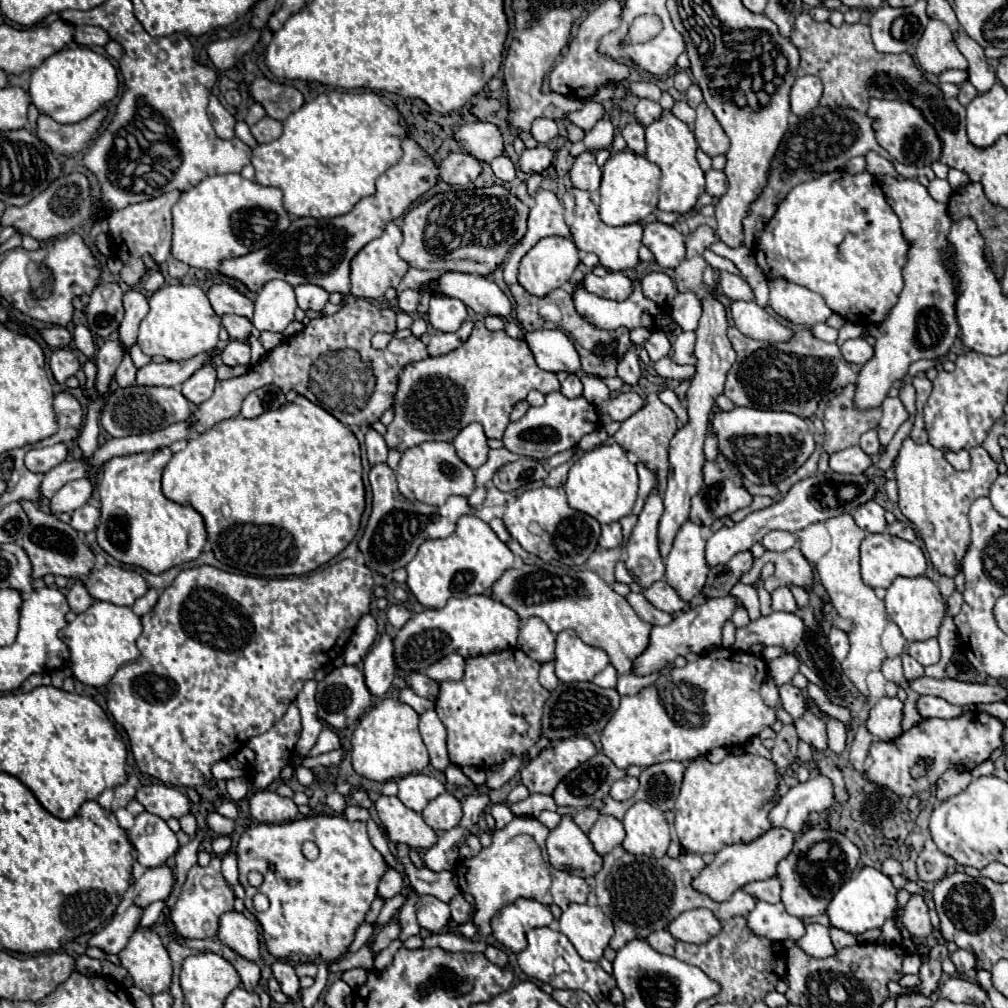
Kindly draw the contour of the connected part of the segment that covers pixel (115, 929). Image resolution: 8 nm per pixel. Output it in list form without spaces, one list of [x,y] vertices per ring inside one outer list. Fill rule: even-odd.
[[[130,905],[122,915],[114,915],[108,927],[92,935],[88,941],[88,947],[98,947],[108,955],[118,955],[126,947],[132,931],[138,927],[140,915],[142,915],[142,909],[136,905]]]

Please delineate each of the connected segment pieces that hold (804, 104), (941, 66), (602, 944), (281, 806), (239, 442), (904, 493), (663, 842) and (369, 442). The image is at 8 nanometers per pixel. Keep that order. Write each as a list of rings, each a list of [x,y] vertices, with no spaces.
[[[814,75],[798,77],[794,87],[792,87],[792,93],[790,93],[792,113],[798,115],[798,117],[808,115],[818,105],[820,97],[822,97],[822,83],[820,83],[820,79],[816,79]]]
[[[930,19],[924,35],[916,47],[916,59],[926,73],[940,75],[946,69],[966,69],[968,63],[964,55],[960,55],[956,43],[952,43],[952,31],[940,23]]]
[[[570,905],[560,917],[560,931],[570,939],[578,955],[586,961],[600,961],[614,935],[612,921],[598,905]]]
[[[258,791],[250,799],[250,813],[260,823],[288,823],[300,815],[292,799],[280,797],[274,791]]]
[[[298,395],[292,403],[286,403],[284,407],[274,409],[274,411],[266,411],[264,415],[260,415],[256,419],[244,419],[244,417],[226,419],[226,421],[214,425],[212,429],[208,429],[204,435],[192,437],[188,441],[186,449],[178,451],[166,465],[164,475],[162,475],[162,491],[170,501],[180,503],[180,505],[190,505],[204,517],[208,541],[210,541],[212,551],[220,563],[224,563],[240,573],[248,573],[248,575],[256,575],[256,577],[302,575],[302,573],[310,573],[310,571],[318,569],[320,565],[324,565],[332,557],[336,557],[354,539],[354,535],[360,527],[360,517],[364,511],[360,445],[358,445],[358,439],[354,437],[354,433],[346,425],[342,425],[336,417],[332,417],[322,407],[310,403],[306,397]]]
[[[908,437],[894,461],[900,511],[924,539],[934,569],[952,579],[962,569],[962,559],[970,547],[968,509],[978,497],[988,495],[990,485],[998,477],[998,463],[984,451],[984,447],[970,449],[970,457],[970,469],[956,471],[940,449],[934,449],[930,443],[918,445]]]
[[[638,801],[626,811],[622,823],[626,829],[622,847],[628,853],[648,857],[666,855],[670,845],[670,827],[664,811],[646,801]]]
[[[368,431],[368,433],[366,433],[366,451],[368,451],[368,461],[370,461],[370,465],[386,463],[388,447],[386,447],[386,443],[384,443],[384,437],[378,435],[376,431]]]

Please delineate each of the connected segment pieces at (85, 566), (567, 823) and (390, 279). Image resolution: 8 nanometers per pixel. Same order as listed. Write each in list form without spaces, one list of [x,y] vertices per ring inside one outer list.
[[[18,501],[18,503],[22,505],[22,509],[26,511],[26,515],[30,519],[30,531],[24,537],[22,547],[30,557],[30,563],[32,563],[32,569],[34,569],[32,571],[34,579],[44,577],[48,573],[62,575],[62,577],[68,577],[68,579],[82,579],[94,569],[94,553],[82,541],[84,537],[78,531],[74,531],[68,523],[58,521],[56,515],[42,513],[38,509],[38,505],[32,503],[32,501]]]
[[[562,817],[562,823],[550,831],[546,847],[550,865],[556,869],[570,869],[584,879],[592,879],[602,869],[602,857],[570,817]]]
[[[390,223],[378,239],[368,243],[360,251],[360,255],[356,255],[356,259],[352,259],[352,275],[350,275],[352,289],[350,289],[350,295],[366,297],[366,299],[380,299],[386,293],[386,289],[400,285],[400,281],[404,279],[404,275],[410,269],[410,265],[398,255],[400,243],[402,243],[402,231],[400,231],[398,225]]]

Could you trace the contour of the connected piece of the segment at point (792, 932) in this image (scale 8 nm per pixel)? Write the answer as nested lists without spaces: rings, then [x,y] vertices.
[[[758,901],[754,911],[748,915],[748,925],[756,935],[764,935],[772,941],[796,941],[804,935],[806,927],[802,919],[788,915],[784,903]]]

